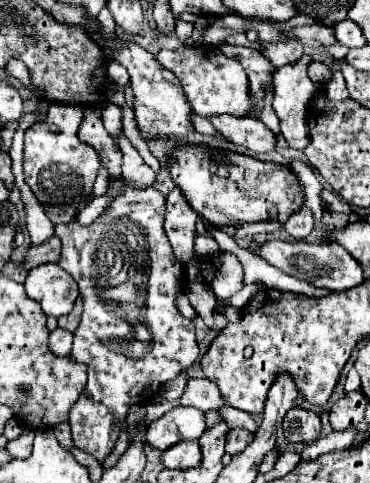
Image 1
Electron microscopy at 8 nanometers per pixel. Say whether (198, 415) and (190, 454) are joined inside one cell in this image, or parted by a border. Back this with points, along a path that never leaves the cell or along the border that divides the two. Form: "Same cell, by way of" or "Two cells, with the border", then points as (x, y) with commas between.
Two cells, with the border (164, 451), (170, 448), (170, 446), (174, 446), (174, 444), (177, 444), (181, 441), (199, 440)

